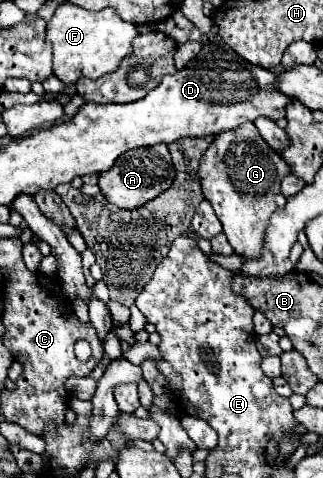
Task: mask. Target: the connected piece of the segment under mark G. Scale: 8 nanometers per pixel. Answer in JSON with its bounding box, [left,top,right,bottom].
[198,123,290,259]

